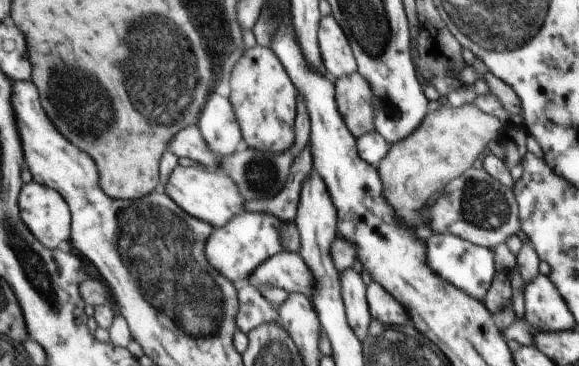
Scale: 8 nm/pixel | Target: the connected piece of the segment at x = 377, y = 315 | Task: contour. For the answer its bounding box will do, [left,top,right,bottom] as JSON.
[366,281,409,327]

